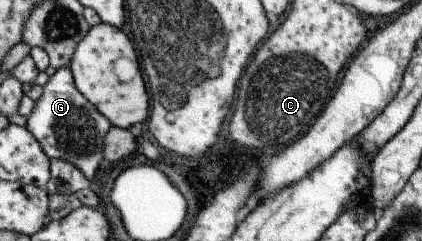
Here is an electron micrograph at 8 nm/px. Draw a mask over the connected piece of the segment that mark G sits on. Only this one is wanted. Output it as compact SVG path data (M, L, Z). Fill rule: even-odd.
M59 68L48 77L42 86L39 99L26 118L24 127L49 159L60 159L70 163L82 171L88 181L93 179L103 159L104 135L112 125L77 91L68 68Z

